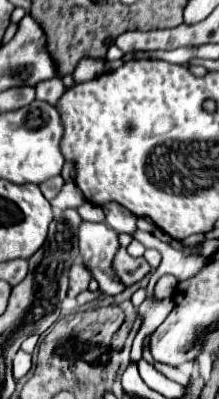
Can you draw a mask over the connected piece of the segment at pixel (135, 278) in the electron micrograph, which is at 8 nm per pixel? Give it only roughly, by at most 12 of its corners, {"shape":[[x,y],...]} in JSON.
{"shape":[[121,248],[115,272],[131,286],[151,272],[145,258],[133,258]]}

